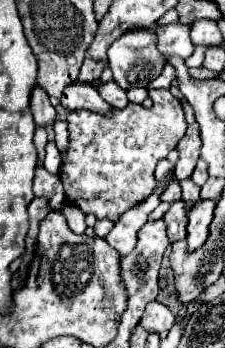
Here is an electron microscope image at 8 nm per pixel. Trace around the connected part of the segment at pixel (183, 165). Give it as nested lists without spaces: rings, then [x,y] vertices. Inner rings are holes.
[[[170,87],[170,93],[178,101],[182,101],[182,107],[184,107],[184,113],[186,113],[186,123],[188,123],[188,131],[176,147],[178,153],[180,153],[180,159],[176,163],[176,179],[182,181],[182,179],[190,179],[190,175],[196,167],[196,161],[198,161],[200,149],[202,149],[202,139],[200,139],[200,129],[198,129],[198,123],[194,119],[194,111],[192,111],[190,103],[184,99],[184,95],[180,93],[178,87]]]

